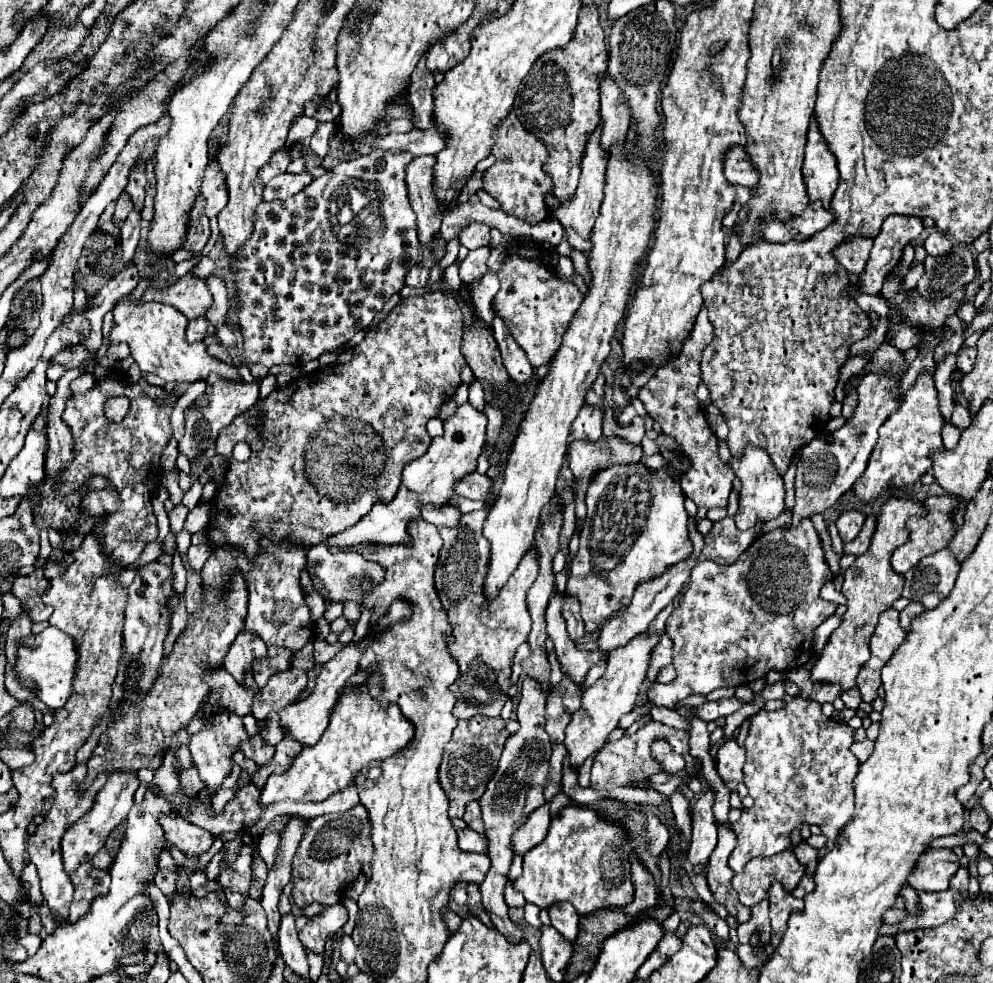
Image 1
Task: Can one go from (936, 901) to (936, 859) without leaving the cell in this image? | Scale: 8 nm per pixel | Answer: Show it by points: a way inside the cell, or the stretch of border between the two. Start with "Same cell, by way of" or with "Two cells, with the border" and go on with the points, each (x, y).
Two cells, with the border (919, 892), (942, 892), (948, 890), (951, 878), (955, 876), (960, 866)

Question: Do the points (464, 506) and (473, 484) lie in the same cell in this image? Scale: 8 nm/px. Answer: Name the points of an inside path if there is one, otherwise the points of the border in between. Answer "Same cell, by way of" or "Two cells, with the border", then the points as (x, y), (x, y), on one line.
Two cells, with the border (456, 497), (469, 498), (474, 501), (481, 501), (484, 504)

